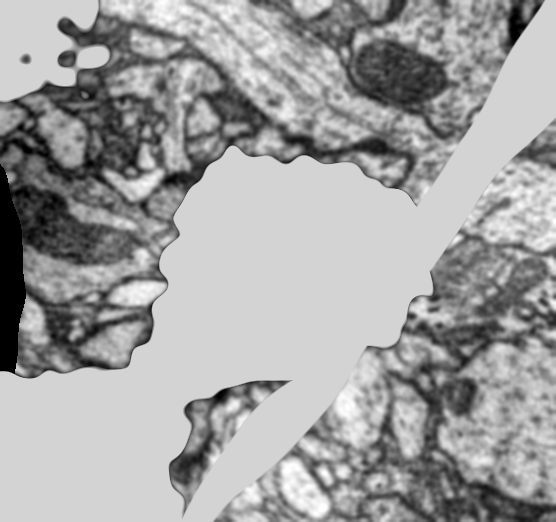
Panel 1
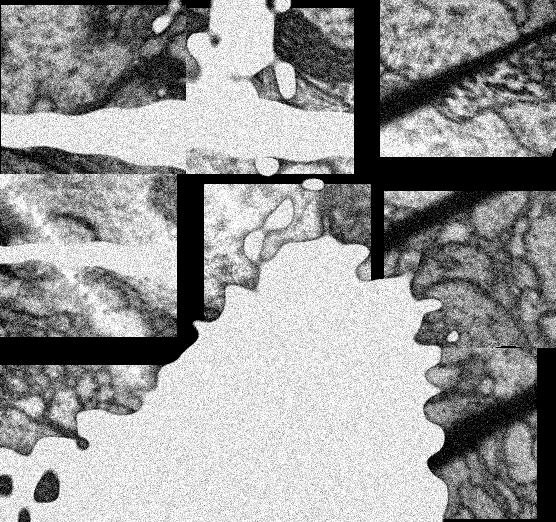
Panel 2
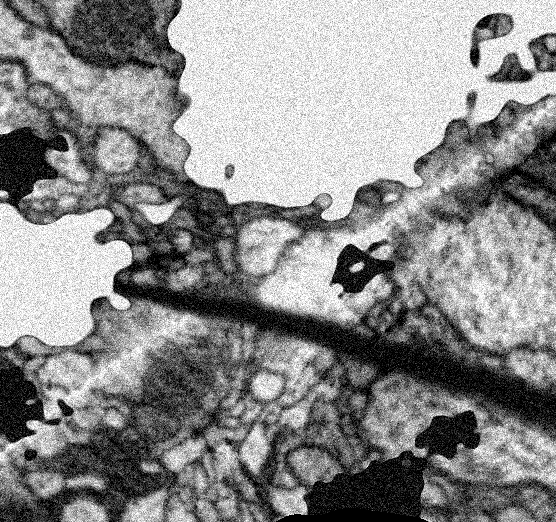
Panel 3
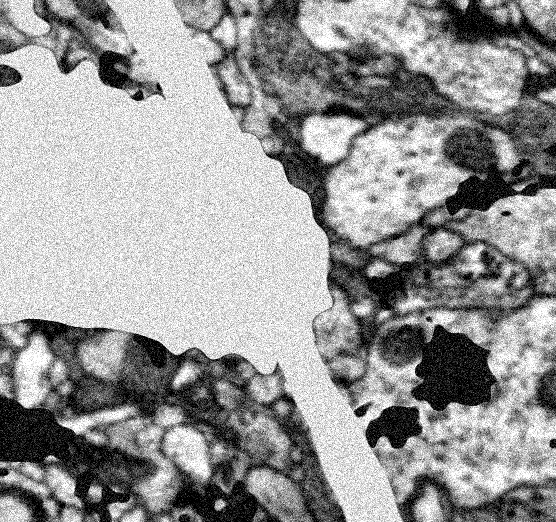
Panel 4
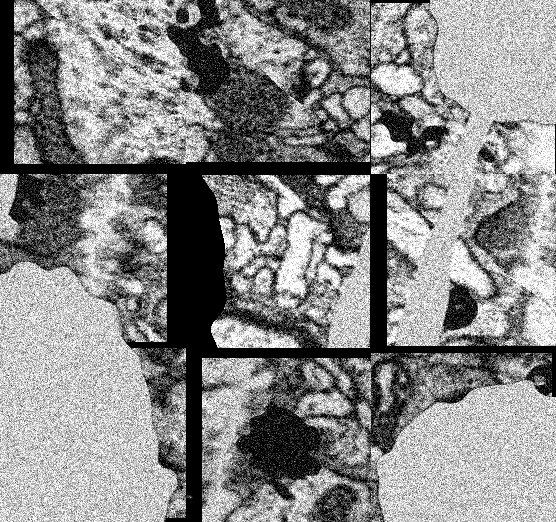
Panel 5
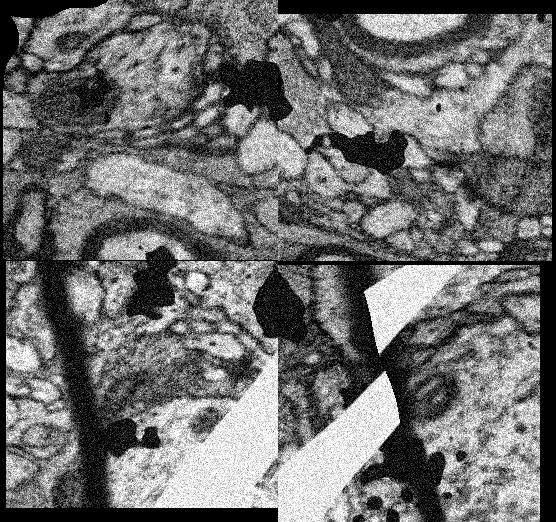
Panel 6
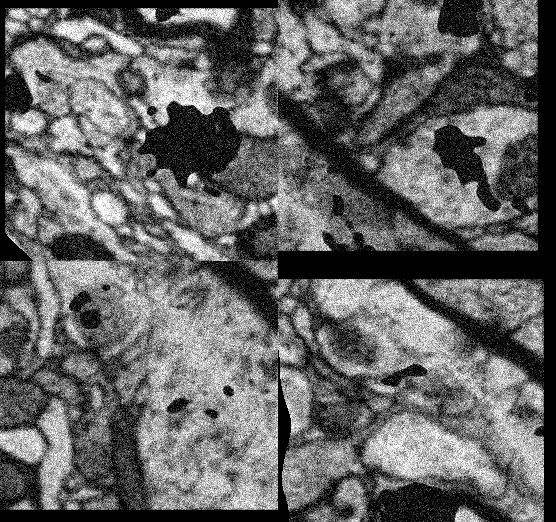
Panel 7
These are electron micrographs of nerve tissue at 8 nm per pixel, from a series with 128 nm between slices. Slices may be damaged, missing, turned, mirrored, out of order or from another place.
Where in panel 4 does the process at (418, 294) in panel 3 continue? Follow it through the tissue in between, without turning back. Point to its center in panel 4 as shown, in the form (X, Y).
(441, 246)

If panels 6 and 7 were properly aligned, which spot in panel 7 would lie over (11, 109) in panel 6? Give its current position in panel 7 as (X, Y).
(297, 352)

